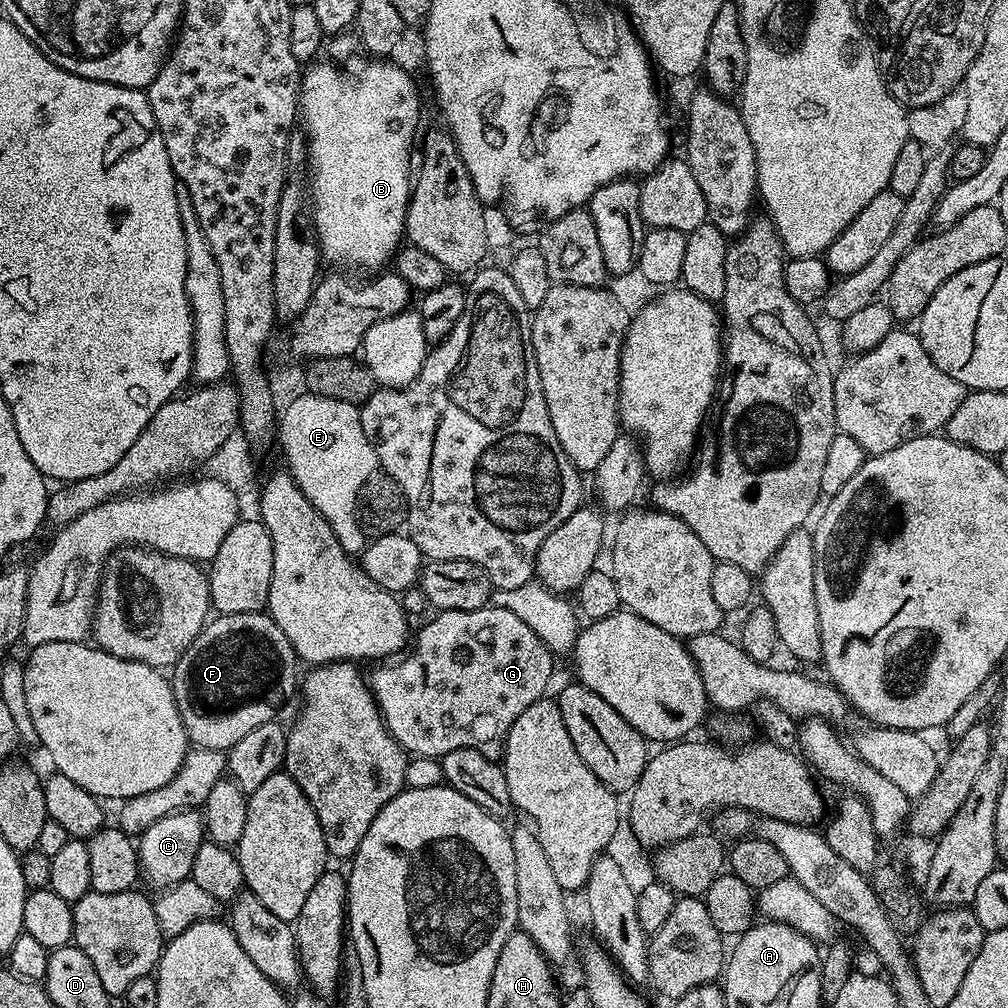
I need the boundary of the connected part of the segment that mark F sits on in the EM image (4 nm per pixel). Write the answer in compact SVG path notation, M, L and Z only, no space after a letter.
M267 611L229 616L220 614L215 618L205 623L198 638L194 638L194 642L176 661L170 672L170 683L178 714L188 732L189 741L197 748L227 750L234 746L234 742L240 741L248 731L254 730L254 726L262 726L262 722L277 719L276 711L283 706L288 691L295 684L297 687L298 657L286 634L282 634L282 630Z

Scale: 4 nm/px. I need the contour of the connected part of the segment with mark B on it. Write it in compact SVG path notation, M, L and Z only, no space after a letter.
M376 58L361 70L360 76L351 76L343 72L343 67L335 63L320 64L316 62L303 73L300 81L300 94L298 97L298 112L302 117L302 128L306 133L306 165L312 175L312 188L310 184L310 207L312 209L312 226L316 229L316 238L320 242L320 255L325 261L332 264L341 264L344 268L361 268L361 273L376 274L387 269L393 263L394 257L402 247L406 236L404 223L408 213L408 200L412 197L414 183L414 160L412 164L412 143L416 140L416 131L421 127L422 120L412 120L412 108L422 108L422 100L404 100L404 104L392 104L388 96L422 96L421 89L416 85L416 80L404 68L399 68L388 58Z

